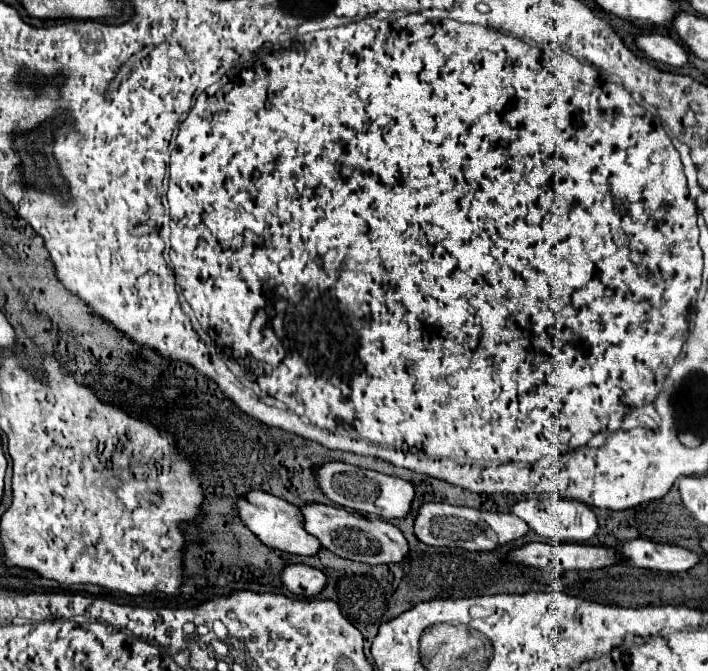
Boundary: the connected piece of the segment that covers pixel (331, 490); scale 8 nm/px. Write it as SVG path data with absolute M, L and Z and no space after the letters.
M329 462L317 468L315 476L317 476L319 488L337 506L343 506L347 510L357 510L361 514L375 514L385 520L405 518L411 512L411 504L415 500L415 488L411 482L393 478L387 474L379 474L373 470L363 470L351 464L343 464L343 462Z

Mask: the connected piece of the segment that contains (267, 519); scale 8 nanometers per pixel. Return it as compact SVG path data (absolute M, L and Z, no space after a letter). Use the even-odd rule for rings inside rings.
M251 492L237 502L237 512L245 526L269 548L297 556L315 556L315 552L321 550L319 540L315 540L315 536L311 536L303 528L303 514L299 512L299 508L287 504L285 500L279 500L277 496L269 496L267 492Z

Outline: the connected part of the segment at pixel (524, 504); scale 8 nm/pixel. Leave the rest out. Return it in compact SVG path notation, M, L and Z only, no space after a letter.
M527 498L527 500L517 502L511 508L511 512L515 516L523 518L535 534L545 536L550 542L555 543L587 542L589 538L593 538L597 534L597 528L599 528L597 516L591 510L591 506L587 506L579 500L569 500L569 498L549 498L549 504L543 498Z

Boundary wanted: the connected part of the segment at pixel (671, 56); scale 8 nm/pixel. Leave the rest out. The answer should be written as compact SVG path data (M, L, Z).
M647 34L647 36L637 36L635 42L655 62L663 62L663 64L675 66L675 68L681 68L689 62L687 50L677 40L673 40L671 36Z

